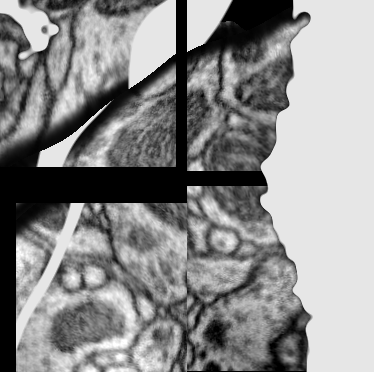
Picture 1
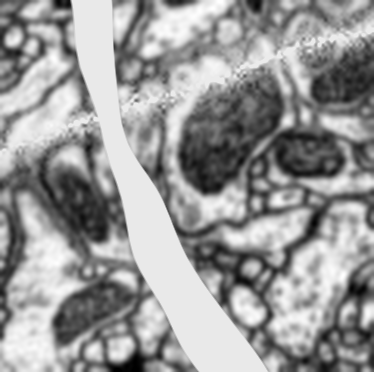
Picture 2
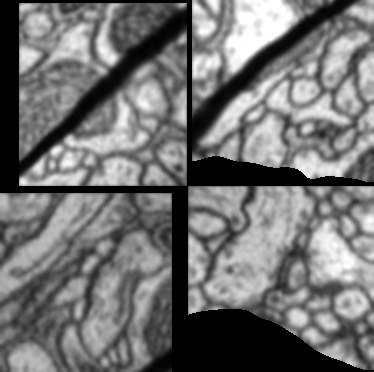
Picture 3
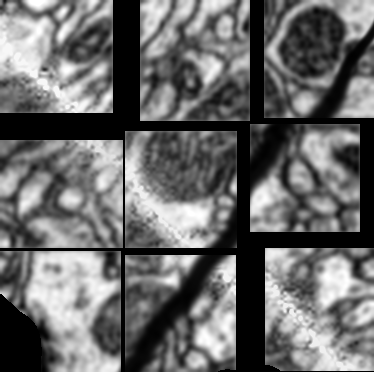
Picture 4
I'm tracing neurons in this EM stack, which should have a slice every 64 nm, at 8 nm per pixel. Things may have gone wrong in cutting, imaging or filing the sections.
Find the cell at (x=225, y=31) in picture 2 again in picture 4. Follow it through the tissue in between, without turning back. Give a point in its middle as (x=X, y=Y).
(x=225, y=26)

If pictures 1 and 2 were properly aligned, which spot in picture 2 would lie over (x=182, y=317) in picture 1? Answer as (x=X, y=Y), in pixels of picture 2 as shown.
(x=223, y=267)

